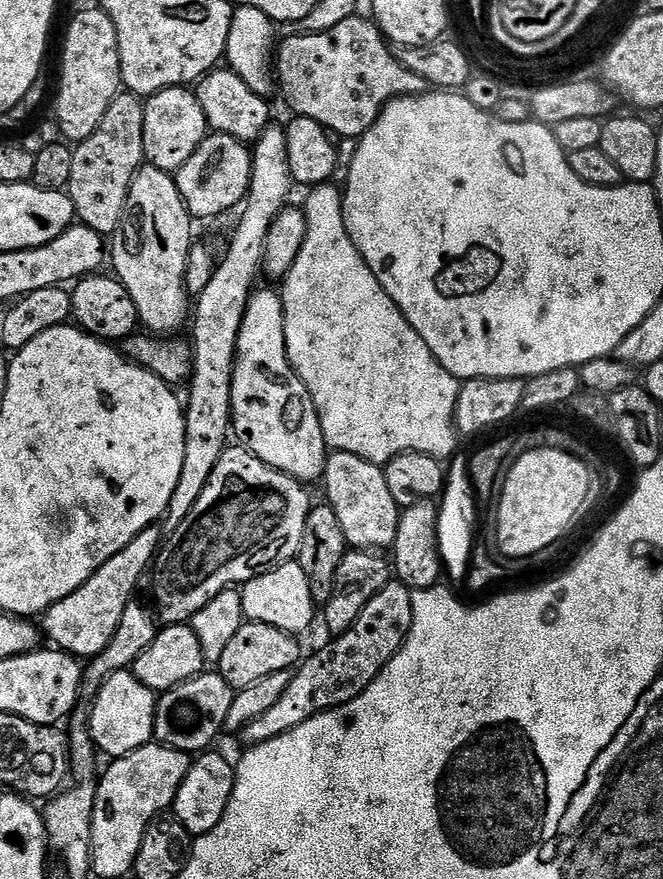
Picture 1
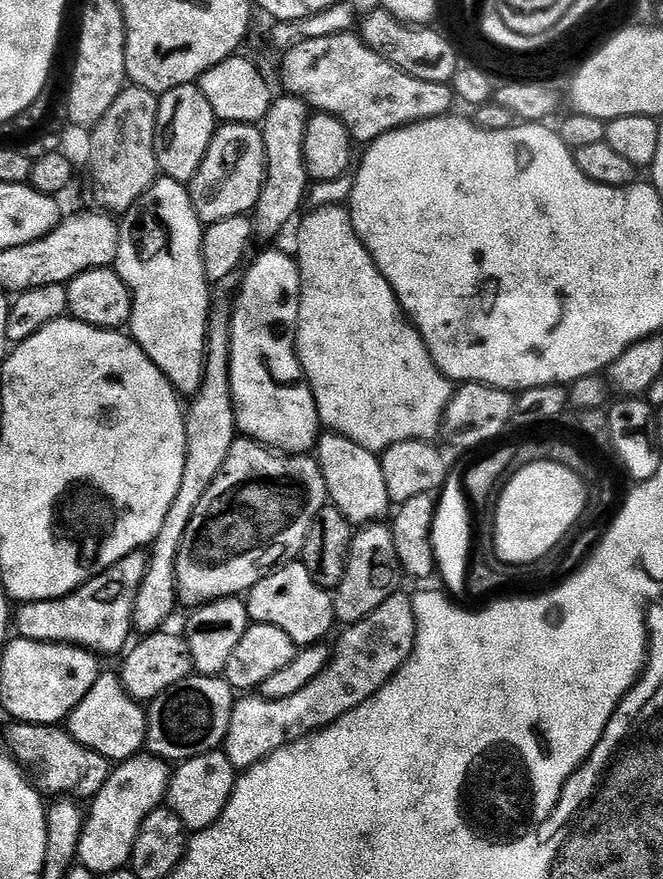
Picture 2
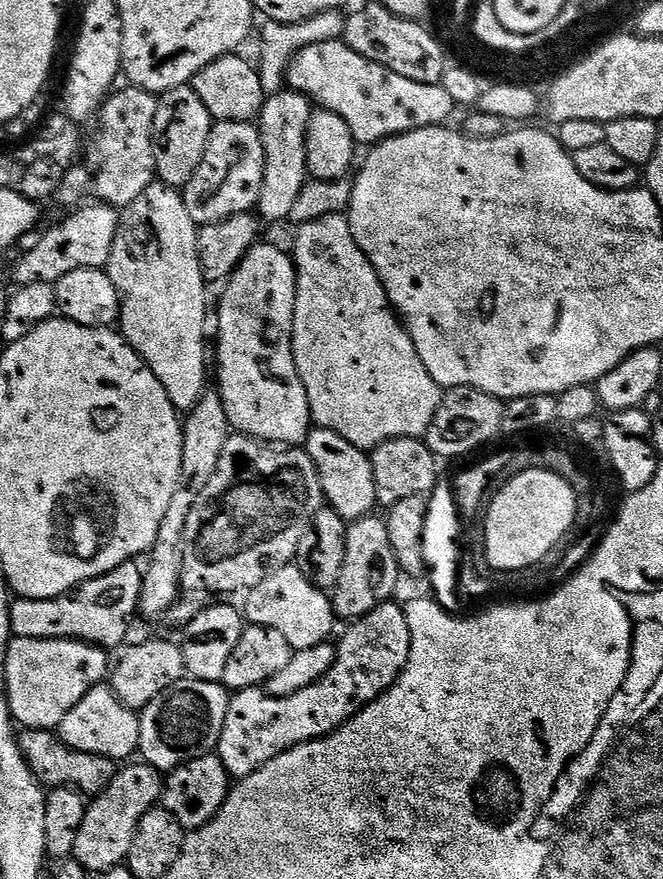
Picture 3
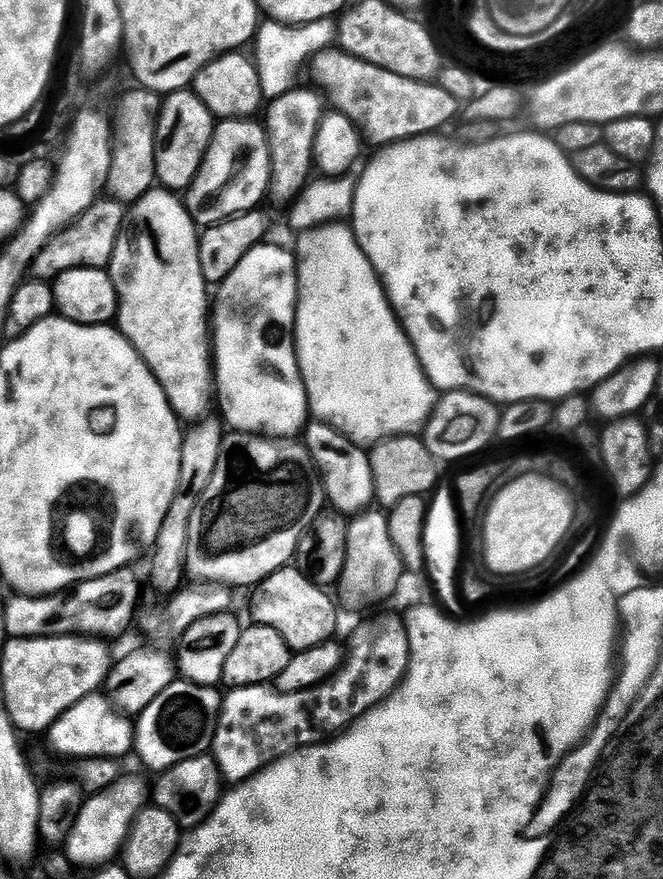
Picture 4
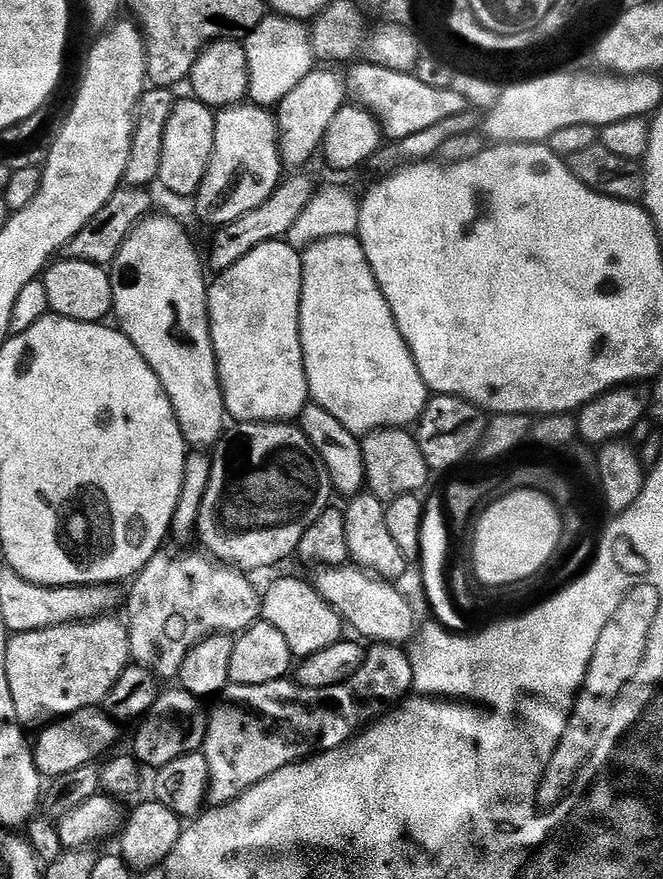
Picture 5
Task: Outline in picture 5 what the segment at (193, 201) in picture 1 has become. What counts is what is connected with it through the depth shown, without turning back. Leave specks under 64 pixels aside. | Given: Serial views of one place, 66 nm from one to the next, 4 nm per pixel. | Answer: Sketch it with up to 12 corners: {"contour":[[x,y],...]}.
{"contour":[[251,102],[216,112],[194,197],[215,226],[281,187],[280,126]]}

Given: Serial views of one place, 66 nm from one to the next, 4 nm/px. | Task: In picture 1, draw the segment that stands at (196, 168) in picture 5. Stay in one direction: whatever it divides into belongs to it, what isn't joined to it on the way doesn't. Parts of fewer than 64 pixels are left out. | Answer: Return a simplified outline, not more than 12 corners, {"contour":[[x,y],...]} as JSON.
{"contour":[[191,87],[144,100],[142,152],[174,174],[210,134]]}

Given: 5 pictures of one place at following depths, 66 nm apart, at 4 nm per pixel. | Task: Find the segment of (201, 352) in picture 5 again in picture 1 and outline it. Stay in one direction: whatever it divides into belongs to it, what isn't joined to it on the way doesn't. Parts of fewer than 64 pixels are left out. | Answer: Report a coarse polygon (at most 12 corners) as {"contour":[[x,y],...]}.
{"contour":[[175,179],[132,180],[110,264],[139,323],[190,316],[193,217]]}

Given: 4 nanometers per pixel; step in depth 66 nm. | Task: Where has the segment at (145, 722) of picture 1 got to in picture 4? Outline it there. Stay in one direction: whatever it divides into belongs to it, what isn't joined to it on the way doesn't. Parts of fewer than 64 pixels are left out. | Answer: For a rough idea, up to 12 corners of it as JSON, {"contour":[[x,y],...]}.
{"contour":[[107,695],[63,712],[46,739],[58,755],[124,758],[133,721]]}

